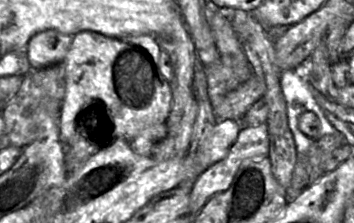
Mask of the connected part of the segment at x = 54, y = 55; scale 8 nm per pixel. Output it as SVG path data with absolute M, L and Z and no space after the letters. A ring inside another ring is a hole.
M49 29L33 35L26 46L31 70L43 69L60 63L67 54L72 36Z

